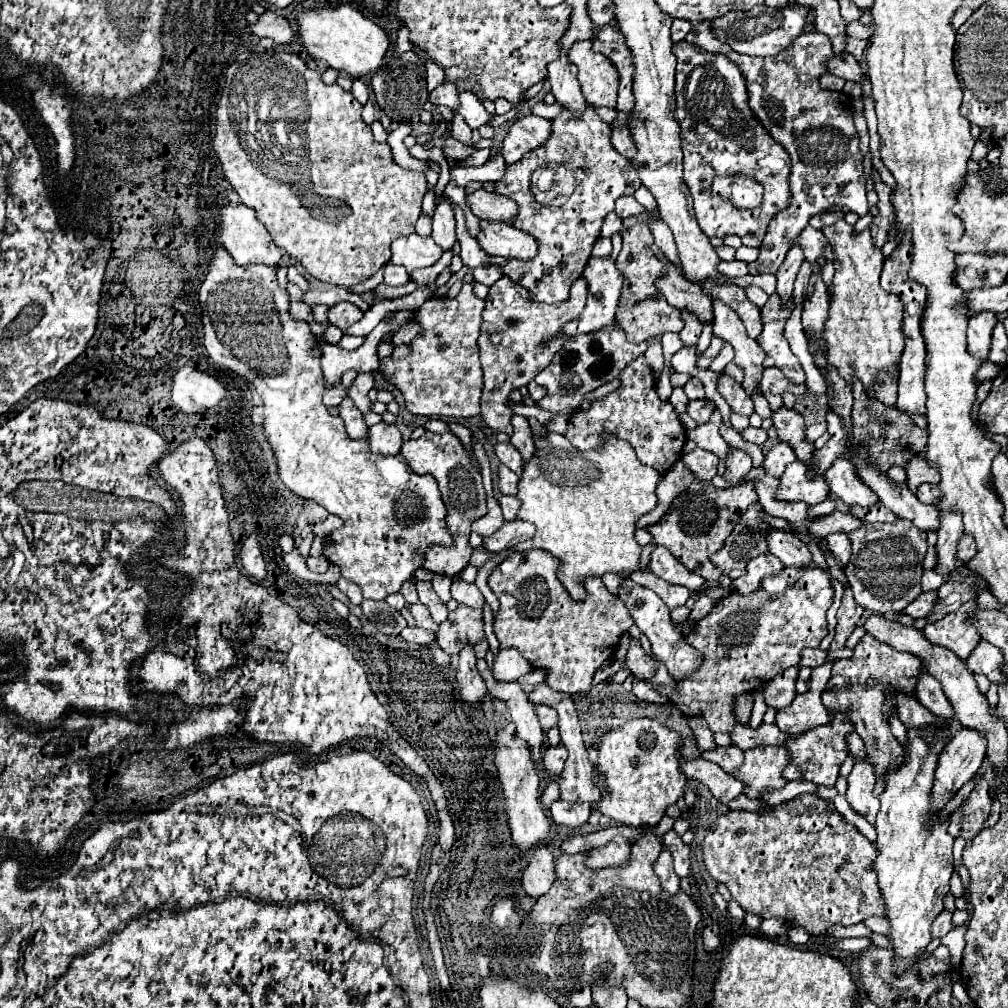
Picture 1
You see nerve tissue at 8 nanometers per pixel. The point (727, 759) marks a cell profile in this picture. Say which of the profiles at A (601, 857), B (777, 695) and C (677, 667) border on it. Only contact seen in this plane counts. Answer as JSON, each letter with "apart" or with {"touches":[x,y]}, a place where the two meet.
{"A":"apart","B":"apart","C":"apart"}

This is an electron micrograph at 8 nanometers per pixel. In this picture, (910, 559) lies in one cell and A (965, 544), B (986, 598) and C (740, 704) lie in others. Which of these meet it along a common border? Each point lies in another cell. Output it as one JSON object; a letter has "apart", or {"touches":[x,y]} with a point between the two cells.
{"A":"apart","B":"apart","C":"apart"}

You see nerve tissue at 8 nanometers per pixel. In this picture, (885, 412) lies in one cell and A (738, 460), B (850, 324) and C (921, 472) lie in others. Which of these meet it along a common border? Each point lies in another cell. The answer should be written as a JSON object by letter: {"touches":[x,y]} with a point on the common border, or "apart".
{"A":"apart","B":{"touches":[861,382]},"C":{"touches":[909,459]}}

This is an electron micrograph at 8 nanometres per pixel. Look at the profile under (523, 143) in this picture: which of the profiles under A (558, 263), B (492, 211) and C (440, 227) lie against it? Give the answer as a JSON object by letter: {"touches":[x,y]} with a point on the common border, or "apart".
{"A":{"touches":[536,147]},"B":"apart","C":"apart"}

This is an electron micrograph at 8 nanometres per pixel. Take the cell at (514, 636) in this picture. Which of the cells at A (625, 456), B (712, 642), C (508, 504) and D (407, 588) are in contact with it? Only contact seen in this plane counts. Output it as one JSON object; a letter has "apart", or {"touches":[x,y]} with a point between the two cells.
{"A":{"touches":[555,571]},"B":"apart","C":"apart","D":"apart"}

